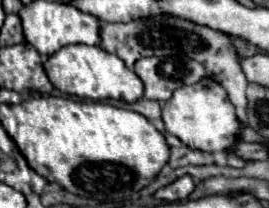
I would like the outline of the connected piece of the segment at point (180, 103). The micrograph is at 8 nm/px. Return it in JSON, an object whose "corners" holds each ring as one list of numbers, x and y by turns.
{"corners":[[202,78,196,84,178,88,162,108,166,132,180,138,188,148,202,152,226,152,240,138,240,122,230,104,228,92,214,80]]}

